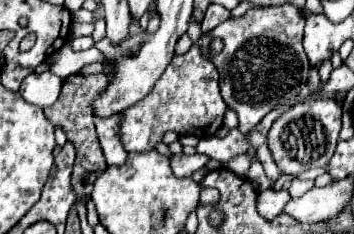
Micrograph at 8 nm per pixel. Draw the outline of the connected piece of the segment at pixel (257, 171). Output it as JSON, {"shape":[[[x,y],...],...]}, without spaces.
{"shape":[[[253,162],[253,164],[251,164],[251,172],[248,174],[248,180],[257,192],[263,192],[263,190],[273,188],[273,180],[270,181],[267,178],[263,170],[263,166],[261,164],[257,164],[257,162]]]}

